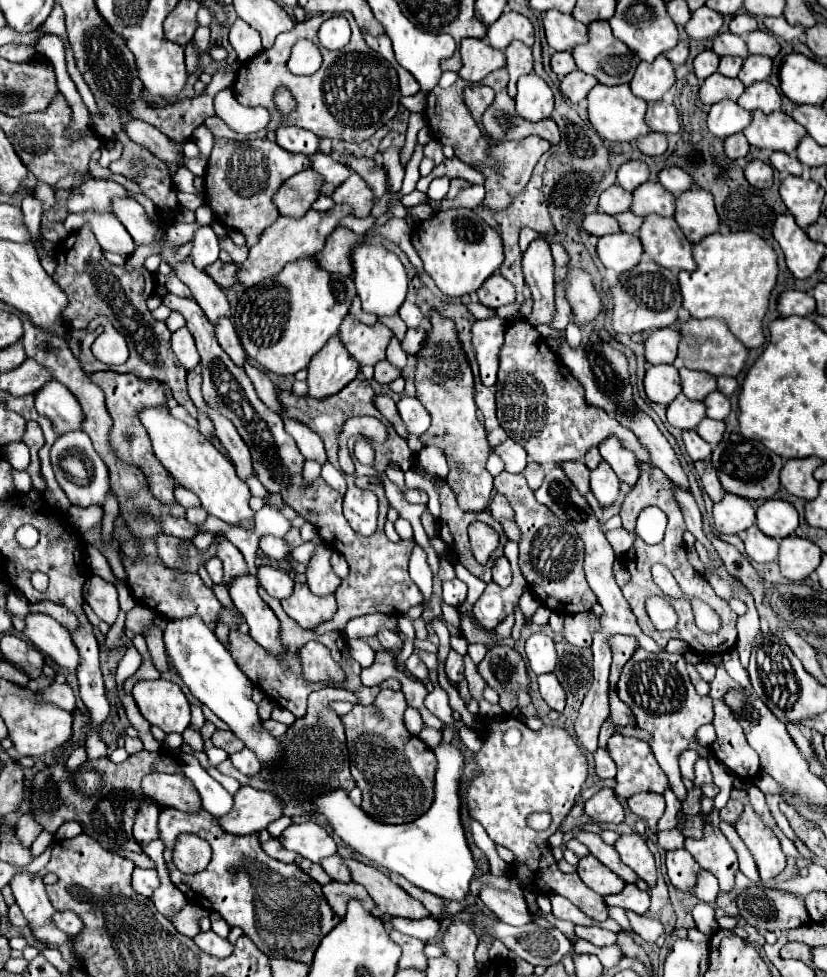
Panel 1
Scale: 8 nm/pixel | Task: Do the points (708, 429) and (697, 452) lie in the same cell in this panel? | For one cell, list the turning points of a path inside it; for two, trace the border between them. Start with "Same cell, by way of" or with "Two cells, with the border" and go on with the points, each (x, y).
Two cells, with the border (695, 430), (698, 431), (698, 434), (705, 441), (707, 441), (707, 443), (710, 443), (712, 445), (712, 448)

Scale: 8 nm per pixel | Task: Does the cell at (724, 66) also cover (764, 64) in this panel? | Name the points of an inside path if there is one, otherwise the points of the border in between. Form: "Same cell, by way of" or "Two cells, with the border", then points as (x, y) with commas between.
Two cells, with the border (738, 78), (744, 60)

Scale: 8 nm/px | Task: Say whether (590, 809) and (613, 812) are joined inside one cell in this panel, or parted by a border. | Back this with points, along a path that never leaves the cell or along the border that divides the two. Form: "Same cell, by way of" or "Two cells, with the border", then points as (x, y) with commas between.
Same cell, by way of (601, 815)

